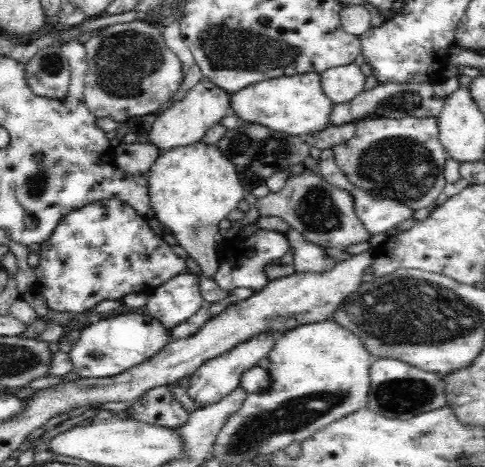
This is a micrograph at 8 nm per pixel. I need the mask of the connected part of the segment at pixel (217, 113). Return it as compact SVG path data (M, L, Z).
M202 78L184 95L182 101L174 102L172 107L156 117L148 133L149 143L156 145L161 154L172 148L197 143L203 139L210 127L222 121L231 105L230 93L224 91L219 85L212 84L212 81L207 78Z

